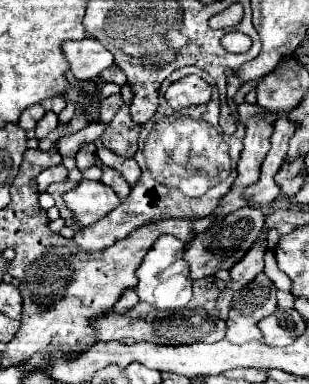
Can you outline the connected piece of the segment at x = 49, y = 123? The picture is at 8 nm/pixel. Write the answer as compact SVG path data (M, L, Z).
M47 111L45 115L43 115L43 119L37 123L37 127L35 127L35 131L37 131L37 139L43 139L43 137L47 137L51 131L55 131L57 129L57 115L53 113L53 111Z

